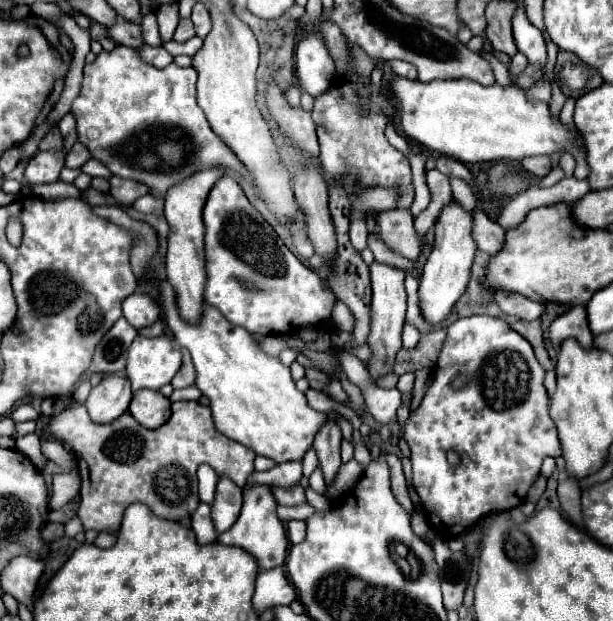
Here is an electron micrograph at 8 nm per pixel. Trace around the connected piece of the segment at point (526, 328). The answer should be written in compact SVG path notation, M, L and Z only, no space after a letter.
M517 320L511 324L525 340L529 340L529 344L533 346L533 352L539 360L539 364L545 368L545 370L553 370L553 362L547 354L547 348L543 344L543 332L541 332L541 322L535 320L535 322L523 322L523 320Z

